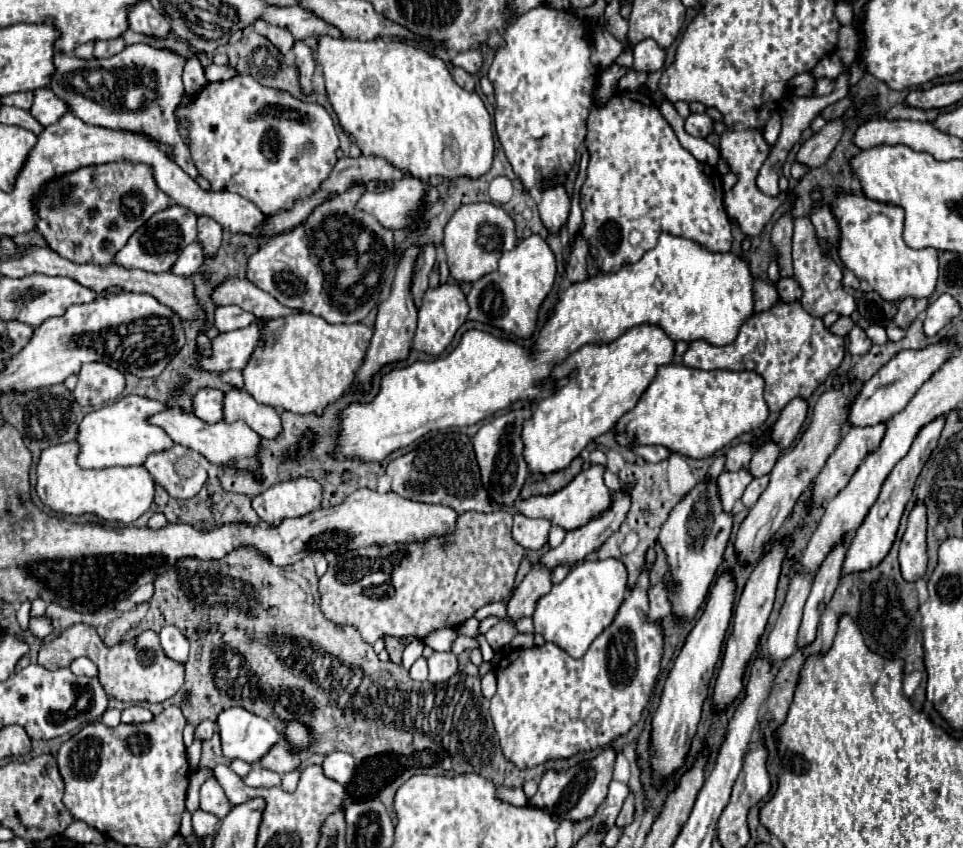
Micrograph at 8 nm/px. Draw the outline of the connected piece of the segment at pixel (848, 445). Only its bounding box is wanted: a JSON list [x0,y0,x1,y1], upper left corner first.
[813,422,887,504]

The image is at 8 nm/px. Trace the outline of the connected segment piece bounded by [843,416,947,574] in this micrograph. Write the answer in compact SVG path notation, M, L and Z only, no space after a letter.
M941 416L941 418L935 418L933 422L925 424L919 430L917 438L913 440L913 446L907 452L907 456L903 456L895 464L895 468L889 472L887 480L883 482L883 488L881 488L881 494L879 494L877 502L871 506L869 514L865 516L865 520L861 522L861 526L855 530L855 534L851 538L847 558L845 558L845 564L843 564L843 574L853 572L853 570L869 570L869 566L877 566L877 562L881 562L881 558L885 558L885 554L891 550L891 544L893 544L897 528L899 528L901 514L903 514L903 510L905 510L905 506L907 506L907 502L913 494L913 486L915 486L915 480L917 480L923 464L929 460L933 448L937 446L939 434L941 434L943 424L945 424L945 418L947 416Z

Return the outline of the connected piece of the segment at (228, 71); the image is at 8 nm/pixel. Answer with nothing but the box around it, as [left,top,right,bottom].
[205,64,237,82]

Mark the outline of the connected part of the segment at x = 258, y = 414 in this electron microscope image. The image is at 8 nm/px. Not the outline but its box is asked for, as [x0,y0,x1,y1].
[223,388,281,438]

